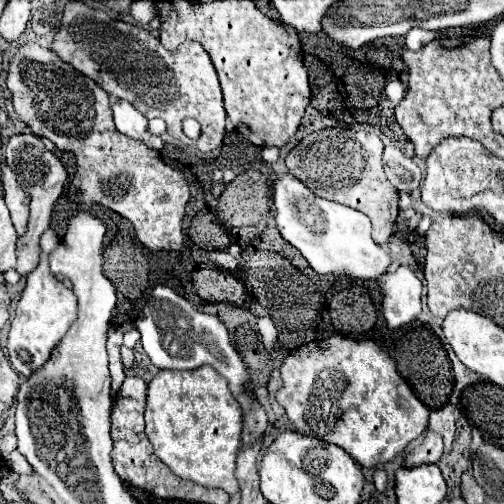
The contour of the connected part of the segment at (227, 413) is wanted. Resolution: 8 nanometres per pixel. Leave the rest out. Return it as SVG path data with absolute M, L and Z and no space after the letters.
M200 366L194 370L160 370L148 384L146 434L154 446L154 454L176 476L206 488L222 488L230 496L240 492L234 476L234 460L242 442L242 412L228 388L228 382L214 368Z

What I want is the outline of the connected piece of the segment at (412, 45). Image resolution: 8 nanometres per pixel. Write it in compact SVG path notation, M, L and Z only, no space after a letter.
M412 28L406 34L406 46L410 50L418 50L418 48L422 48L424 44L428 44L434 38L436 38L436 32L428 32L428 30L422 30L422 28Z

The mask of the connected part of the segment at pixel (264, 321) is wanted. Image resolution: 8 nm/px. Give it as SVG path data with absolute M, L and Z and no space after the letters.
M261 317L258 320L257 327L262 338L262 343L270 355L273 351L274 344L277 341L278 332L270 318Z

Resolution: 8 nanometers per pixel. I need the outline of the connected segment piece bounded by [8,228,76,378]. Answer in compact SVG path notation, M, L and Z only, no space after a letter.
M49 228L40 238L41 255L38 268L28 274L26 288L16 306L16 318L12 320L12 328L8 334L8 358L16 372L22 376L30 376L34 370L42 368L50 360L50 352L58 344L58 340L66 334L66 330L76 320L76 296L70 288L54 278L49 268L49 254L59 242L57 233Z

